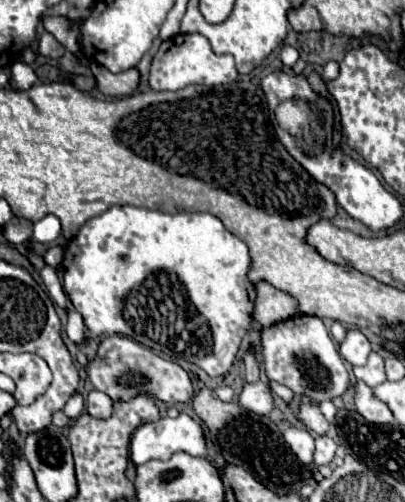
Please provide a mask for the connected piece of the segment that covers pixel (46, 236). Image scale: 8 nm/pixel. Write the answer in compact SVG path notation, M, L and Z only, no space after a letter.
M45 215L43 219L33 223L31 241L37 243L53 243L61 235L61 223L55 215Z

